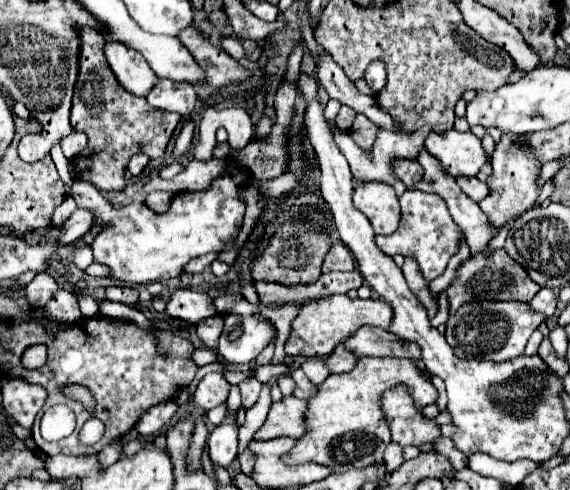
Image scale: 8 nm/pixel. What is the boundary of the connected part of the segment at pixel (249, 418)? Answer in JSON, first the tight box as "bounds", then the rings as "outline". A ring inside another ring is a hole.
{"bounds":[239,378,277,454],"outline":[[[273,378],[271,382],[267,382],[261,390],[261,396],[259,400],[255,402],[253,408],[247,410],[247,416],[245,416],[245,424],[239,428],[239,454],[247,448],[251,436],[261,428],[261,424],[265,422],[265,416],[269,412],[269,404],[271,404],[271,396],[269,396],[269,388],[271,384],[277,382],[277,378]]]}

